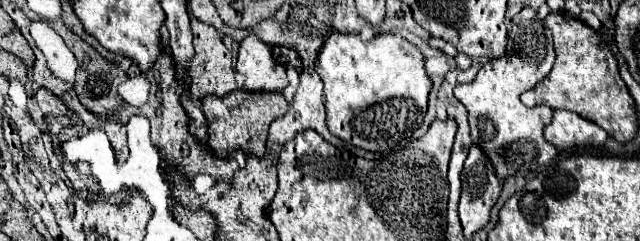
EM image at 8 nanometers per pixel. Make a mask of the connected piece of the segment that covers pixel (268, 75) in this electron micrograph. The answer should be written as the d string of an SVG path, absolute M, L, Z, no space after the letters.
M256 35L240 43L236 71L244 75L246 91L282 91L288 87L286 69L272 59L272 51Z

